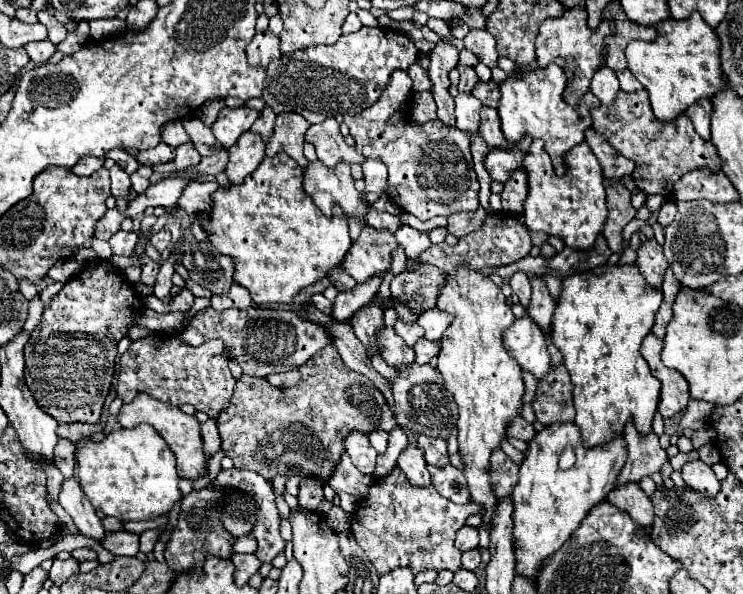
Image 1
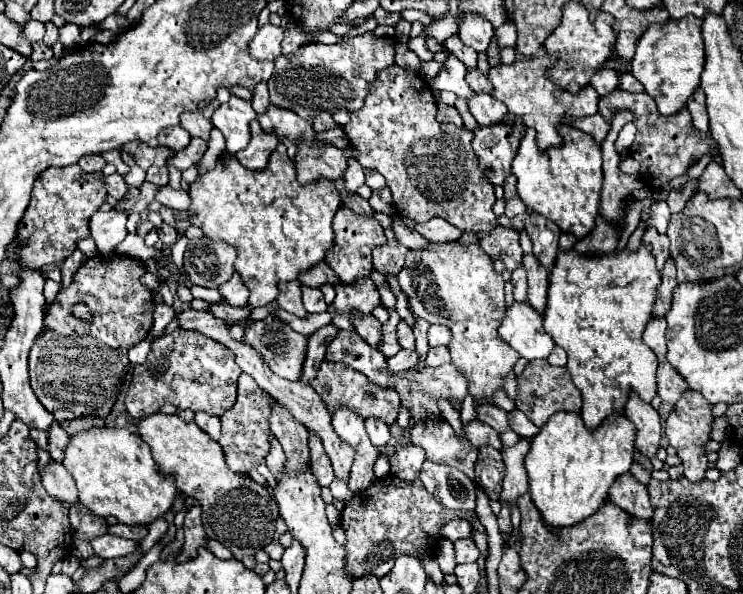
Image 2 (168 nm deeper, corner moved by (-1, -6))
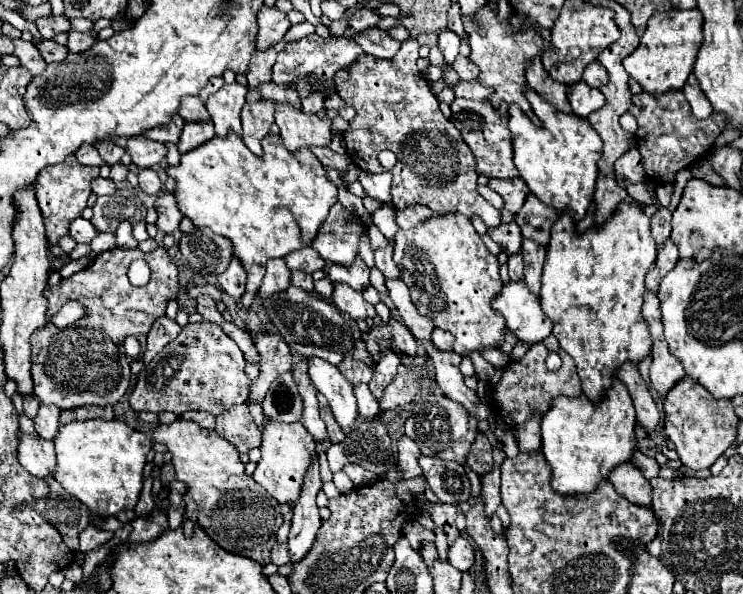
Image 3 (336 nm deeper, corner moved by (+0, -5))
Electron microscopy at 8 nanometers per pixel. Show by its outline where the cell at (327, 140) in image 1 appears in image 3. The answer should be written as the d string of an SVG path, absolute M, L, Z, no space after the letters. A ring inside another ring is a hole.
M311 95L307 99L301 99L303 103L303 113L319 113L323 109L323 97L321 95Z

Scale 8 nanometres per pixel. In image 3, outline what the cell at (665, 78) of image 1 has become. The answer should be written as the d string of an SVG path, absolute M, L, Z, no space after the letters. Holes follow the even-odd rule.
M671 9L667 13L651 15L639 47L627 59L623 59L625 71L643 87L643 91L647 91L653 97L661 97L669 91L679 91L685 85L687 77L693 73L697 51L703 41L701 23L703 15L699 9Z

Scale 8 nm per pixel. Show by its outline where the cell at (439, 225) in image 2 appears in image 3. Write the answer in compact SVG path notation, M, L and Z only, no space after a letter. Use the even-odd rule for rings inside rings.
M415 205L415 207L407 207L403 211L397 211L397 225L401 229L413 229L417 227L419 223L423 223L425 219L431 217L431 209L429 207L423 207L423 205Z

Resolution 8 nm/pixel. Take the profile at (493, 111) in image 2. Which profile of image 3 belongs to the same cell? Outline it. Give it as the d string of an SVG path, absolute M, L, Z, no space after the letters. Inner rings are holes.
M461 81L461 83L455 87L455 97L463 97L463 99L489 101L491 95L493 95L493 89L483 87L479 81Z

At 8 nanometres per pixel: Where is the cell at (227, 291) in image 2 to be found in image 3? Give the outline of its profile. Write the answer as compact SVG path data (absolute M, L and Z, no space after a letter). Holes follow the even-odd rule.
M231 259L227 271L221 273L217 277L217 281L219 281L219 287L223 289L223 293L227 293L233 299L241 299L241 295L245 291L245 277L247 275L245 275L239 259Z

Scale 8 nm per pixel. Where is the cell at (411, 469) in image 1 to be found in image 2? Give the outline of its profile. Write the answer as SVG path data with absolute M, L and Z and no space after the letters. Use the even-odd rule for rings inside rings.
M402 446L392 458L390 458L390 464L392 464L392 474L402 478L402 480L414 480L418 478L420 474L420 468L422 468L422 462L426 460L426 452L418 446Z

